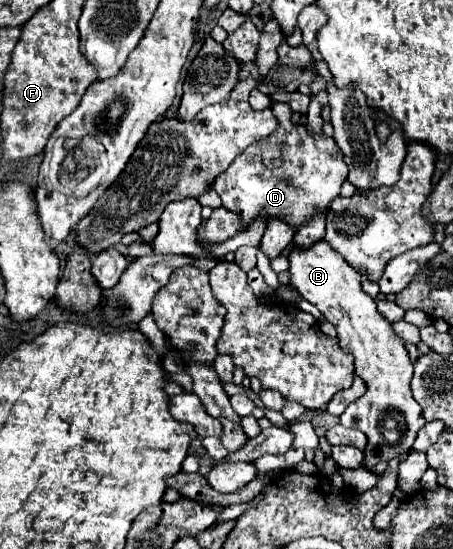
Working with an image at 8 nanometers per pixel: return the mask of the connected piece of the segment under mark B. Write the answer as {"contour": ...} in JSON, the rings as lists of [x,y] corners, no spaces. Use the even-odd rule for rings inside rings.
{"contour":[[[325,240],[307,250],[295,246],[295,250],[289,254],[289,262],[291,286],[305,300],[317,306],[325,320],[337,328],[341,348],[353,356],[355,374],[363,378],[367,386],[365,394],[341,414],[341,424],[345,428],[359,428],[365,432],[367,466],[389,462],[389,458],[399,458],[399,454],[411,450],[417,430],[425,424],[421,408],[411,396],[409,382],[413,376],[413,362],[409,360],[405,344],[395,334],[391,322],[377,312],[375,300],[363,292],[357,270],[353,270]]]}

